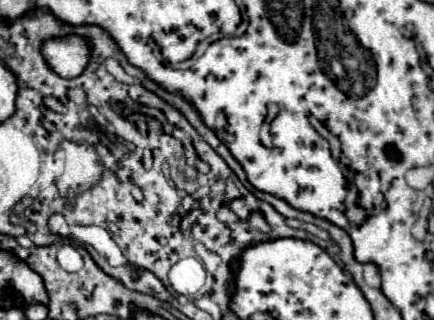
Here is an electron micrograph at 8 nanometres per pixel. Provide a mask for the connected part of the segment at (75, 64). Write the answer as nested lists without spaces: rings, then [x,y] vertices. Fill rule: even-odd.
[[[79,34],[49,38],[41,44],[41,56],[61,78],[81,76],[91,60],[91,42]]]

